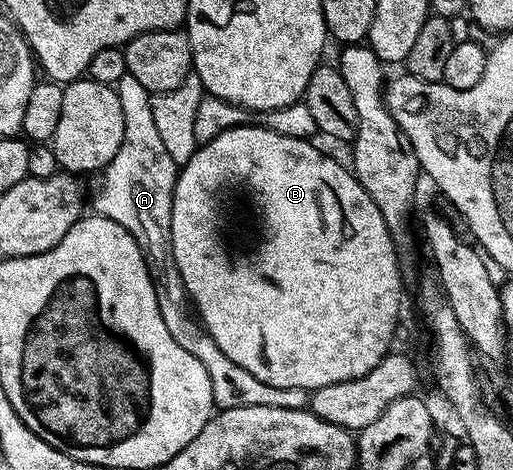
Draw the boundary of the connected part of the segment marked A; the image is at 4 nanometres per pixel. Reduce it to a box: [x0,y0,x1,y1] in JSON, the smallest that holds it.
[91,73,310,411]

